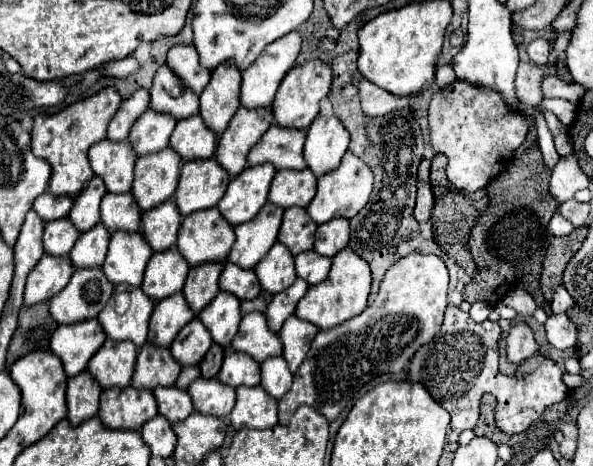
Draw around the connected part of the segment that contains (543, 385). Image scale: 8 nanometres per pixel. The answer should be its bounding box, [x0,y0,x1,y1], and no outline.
[410,306,568,434]

